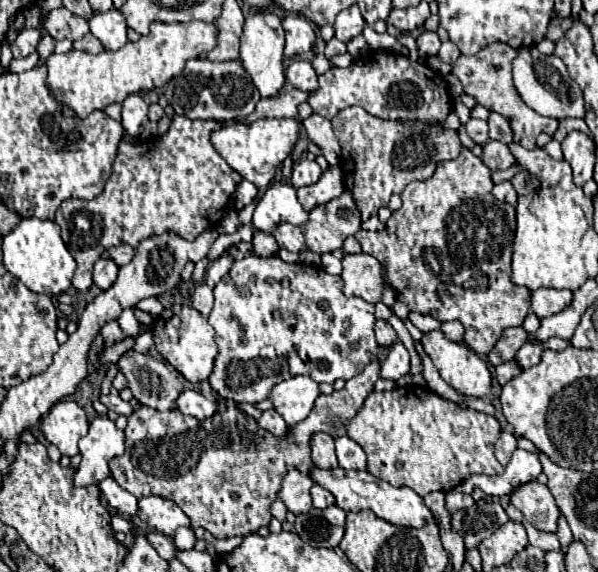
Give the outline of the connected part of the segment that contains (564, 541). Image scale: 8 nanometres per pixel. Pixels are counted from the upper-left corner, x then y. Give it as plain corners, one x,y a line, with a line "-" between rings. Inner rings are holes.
563,517
559,519
557,537
559,537
559,543
561,543
561,553
565,555
565,553
567,553
567,547
569,547
569,545
571,545
571,541
573,541
573,535
571,535
571,529
567,527
567,521
565,521

